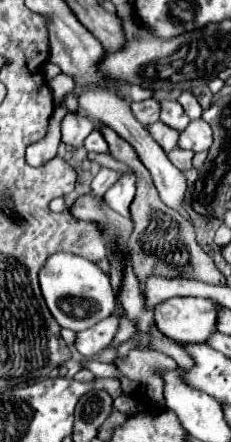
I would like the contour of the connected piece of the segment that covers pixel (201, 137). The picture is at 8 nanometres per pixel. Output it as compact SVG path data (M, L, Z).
M202 118L192 120L188 124L188 128L180 132L178 146L184 148L184 150L202 152L202 150L208 150L210 144L212 144L212 130L210 130L208 122L204 122Z

